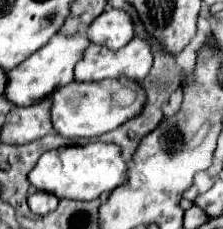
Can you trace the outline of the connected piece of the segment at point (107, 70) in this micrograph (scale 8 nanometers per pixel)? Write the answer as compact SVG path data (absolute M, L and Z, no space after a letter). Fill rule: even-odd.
M133 38L127 46L119 50L107 50L105 46L91 44L81 62L75 66L75 80L77 82L95 82L105 78L119 78L127 76L133 80L143 80L153 64L151 48L145 40Z

